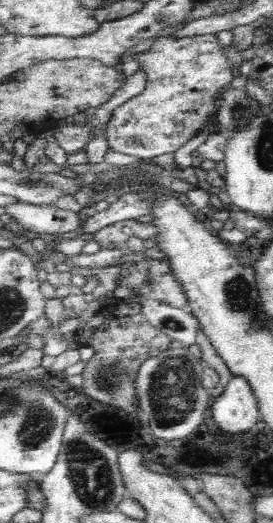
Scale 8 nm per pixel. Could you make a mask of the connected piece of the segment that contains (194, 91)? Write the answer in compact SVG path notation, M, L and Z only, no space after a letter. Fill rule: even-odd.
M215 34L185 36L185 38L159 36L147 52L133 54L132 57L139 63L139 67L145 68L148 84L139 96L113 112L114 116L107 130L111 150L149 161L153 156L163 154L171 156L181 146L194 140L202 131L208 129L213 131L216 128L216 121L213 118L215 94L232 82L234 79L232 71L238 65L234 65L222 51Z

